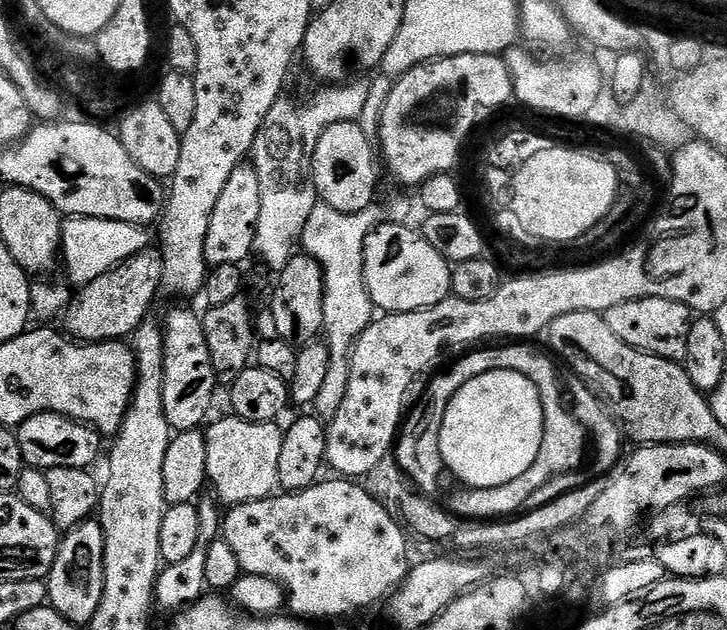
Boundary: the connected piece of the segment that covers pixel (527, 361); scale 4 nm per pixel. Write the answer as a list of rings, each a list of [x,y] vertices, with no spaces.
[[[500,342],[497,344],[500,344],[497,348],[473,347],[471,350],[465,351],[468,352],[465,356],[451,361],[447,367],[452,371],[452,384],[456,384],[457,390],[462,390],[462,386],[466,386],[466,382],[470,382],[482,374],[490,374],[495,368],[514,370],[518,374],[522,374],[522,378],[530,378],[530,382],[534,382],[534,386],[538,390],[544,415],[544,429],[542,430],[544,445],[542,450],[538,450],[538,458],[534,458],[534,466],[517,471],[513,475],[516,476],[513,480],[508,478],[503,481],[508,492],[508,497],[506,497],[508,508],[513,508],[519,513],[528,504],[530,494],[534,494],[534,490],[541,488],[553,476],[561,475],[577,467],[576,459],[579,458],[584,444],[586,448],[586,432],[578,423],[574,412],[564,405],[564,392],[560,389],[560,372],[556,369],[557,361],[547,351],[544,353],[542,349],[535,348],[532,345],[535,343],[532,342]]]

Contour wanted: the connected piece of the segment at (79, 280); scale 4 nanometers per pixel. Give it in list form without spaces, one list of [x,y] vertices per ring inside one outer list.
[[[85,216],[65,219],[60,233],[62,264],[64,260],[65,266],[68,267],[68,276],[76,286],[83,286],[104,274],[106,270],[115,268],[120,261],[149,247],[148,231],[147,227],[117,220]]]

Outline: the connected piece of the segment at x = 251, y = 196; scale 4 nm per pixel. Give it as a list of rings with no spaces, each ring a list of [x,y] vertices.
[[[250,162],[242,163],[236,167],[234,174],[230,174],[218,203],[214,205],[214,214],[210,214],[210,230],[206,234],[204,261],[212,268],[231,264],[243,265],[244,259],[248,255],[253,255],[258,214],[261,211],[262,190],[258,186],[256,167]]]

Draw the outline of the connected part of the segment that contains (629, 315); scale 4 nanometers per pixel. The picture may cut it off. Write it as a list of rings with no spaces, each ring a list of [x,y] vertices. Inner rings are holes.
[[[655,296],[610,306],[610,310],[603,313],[603,318],[606,326],[610,326],[614,335],[622,338],[626,346],[649,352],[658,358],[680,362],[686,354],[686,334],[690,332],[694,316],[685,304]]]

